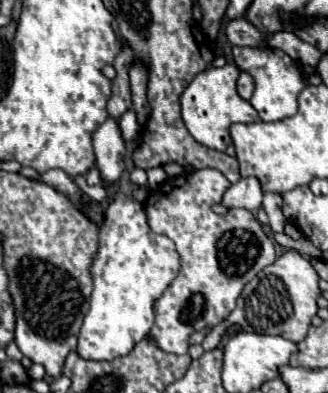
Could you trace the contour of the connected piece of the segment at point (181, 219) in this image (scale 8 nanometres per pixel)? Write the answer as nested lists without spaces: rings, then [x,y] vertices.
[[[200,169],[192,175],[182,175],[176,179],[164,181],[158,189],[150,191],[144,209],[148,213],[148,223],[154,233],[162,233],[174,241],[176,251],[182,257],[182,267],[178,277],[172,281],[168,291],[156,301],[156,321],[150,329],[150,335],[156,339],[158,347],[166,353],[182,355],[188,353],[188,337],[194,331],[214,327],[228,317],[242,287],[258,275],[260,269],[270,265],[276,259],[276,249],[272,239],[266,235],[262,223],[248,209],[228,209],[226,217],[220,217],[212,211],[214,203],[220,203],[224,191],[230,187],[230,181],[216,169]]]

